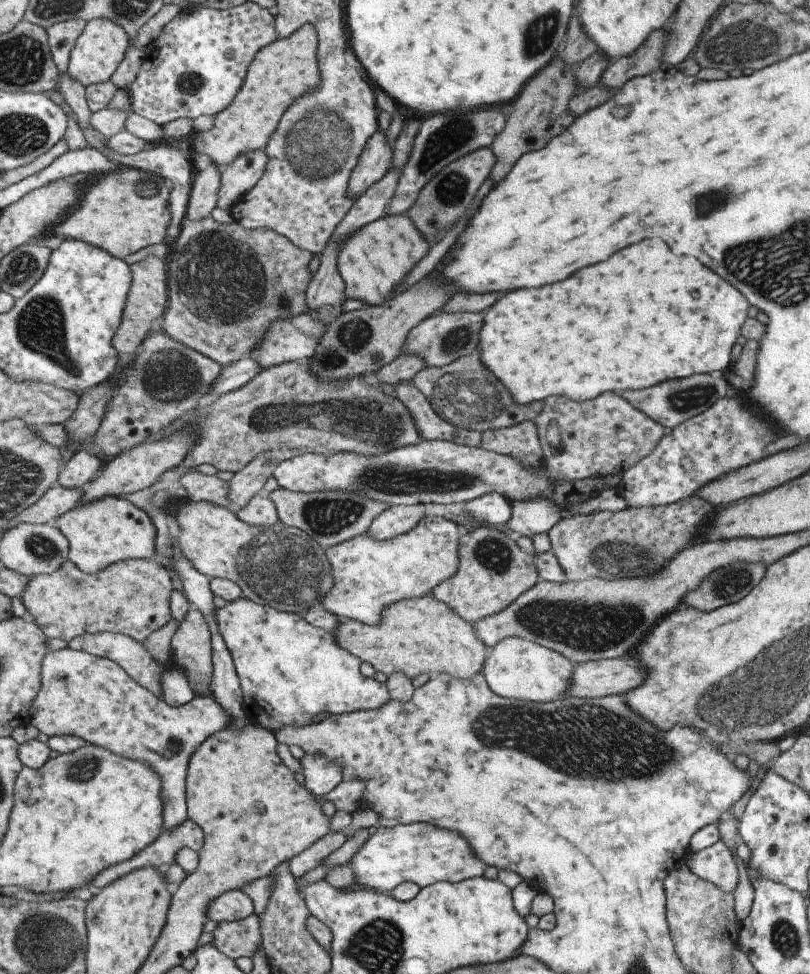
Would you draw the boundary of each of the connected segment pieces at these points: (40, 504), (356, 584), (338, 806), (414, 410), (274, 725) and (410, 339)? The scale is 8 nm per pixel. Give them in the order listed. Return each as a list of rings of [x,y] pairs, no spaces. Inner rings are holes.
[[[55,482],[29,508],[23,509],[15,518],[12,518],[1,529],[1,533],[19,523],[45,525],[45,522],[61,516],[77,505],[83,492],[83,488],[65,488]]]
[[[425,515],[411,530],[390,539],[376,541],[363,533],[328,547],[325,554],[332,585],[322,596],[320,605],[341,620],[377,624],[384,606],[399,599],[429,596],[436,584],[456,571],[458,540],[455,522],[445,517]]]
[[[363,780],[341,781],[335,788],[329,790],[327,794],[323,794],[323,796],[313,795],[313,800],[319,804],[331,801],[336,811],[350,814],[360,808],[359,800],[362,797],[363,788]]]
[[[397,383],[393,386],[396,398],[410,414],[421,440],[444,440],[468,447],[480,446],[481,432],[461,429],[444,421],[411,383]]]
[[[243,597],[214,610],[214,619],[238,676],[244,712],[249,722],[277,734],[281,727],[302,727],[319,712],[333,714],[376,709],[389,699],[384,683],[359,673],[358,658],[341,648],[331,633],[307,624],[297,613],[260,605]]]
[[[435,312],[407,334],[400,348],[401,355],[415,355],[422,360],[424,367],[450,365],[458,358],[471,354],[478,346],[478,332],[482,326],[484,312],[481,313],[439,313]]]

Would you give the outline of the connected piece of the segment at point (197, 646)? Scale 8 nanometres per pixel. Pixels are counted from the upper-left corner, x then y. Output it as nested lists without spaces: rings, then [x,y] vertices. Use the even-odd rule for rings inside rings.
[[[189,608],[177,630],[170,639],[170,658],[181,667],[181,674],[188,680],[188,685],[194,696],[205,696],[210,690],[210,676],[212,672],[210,632],[202,614],[195,608]]]

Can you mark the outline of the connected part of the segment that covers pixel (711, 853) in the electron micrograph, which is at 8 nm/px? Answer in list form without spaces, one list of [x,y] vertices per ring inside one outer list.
[[[717,840],[711,846],[691,853],[693,857],[688,867],[698,879],[709,881],[723,892],[733,892],[737,884],[737,861],[723,841]]]

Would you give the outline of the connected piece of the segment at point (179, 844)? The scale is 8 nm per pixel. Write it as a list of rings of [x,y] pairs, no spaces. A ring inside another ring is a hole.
[[[186,816],[186,819],[175,828],[163,828],[160,835],[151,844],[134,854],[129,860],[110,866],[95,875],[91,881],[87,882],[88,887],[95,891],[130,870],[149,865],[163,870],[174,862],[175,853],[183,847],[190,848],[198,854],[203,839],[201,827],[198,827]]]

